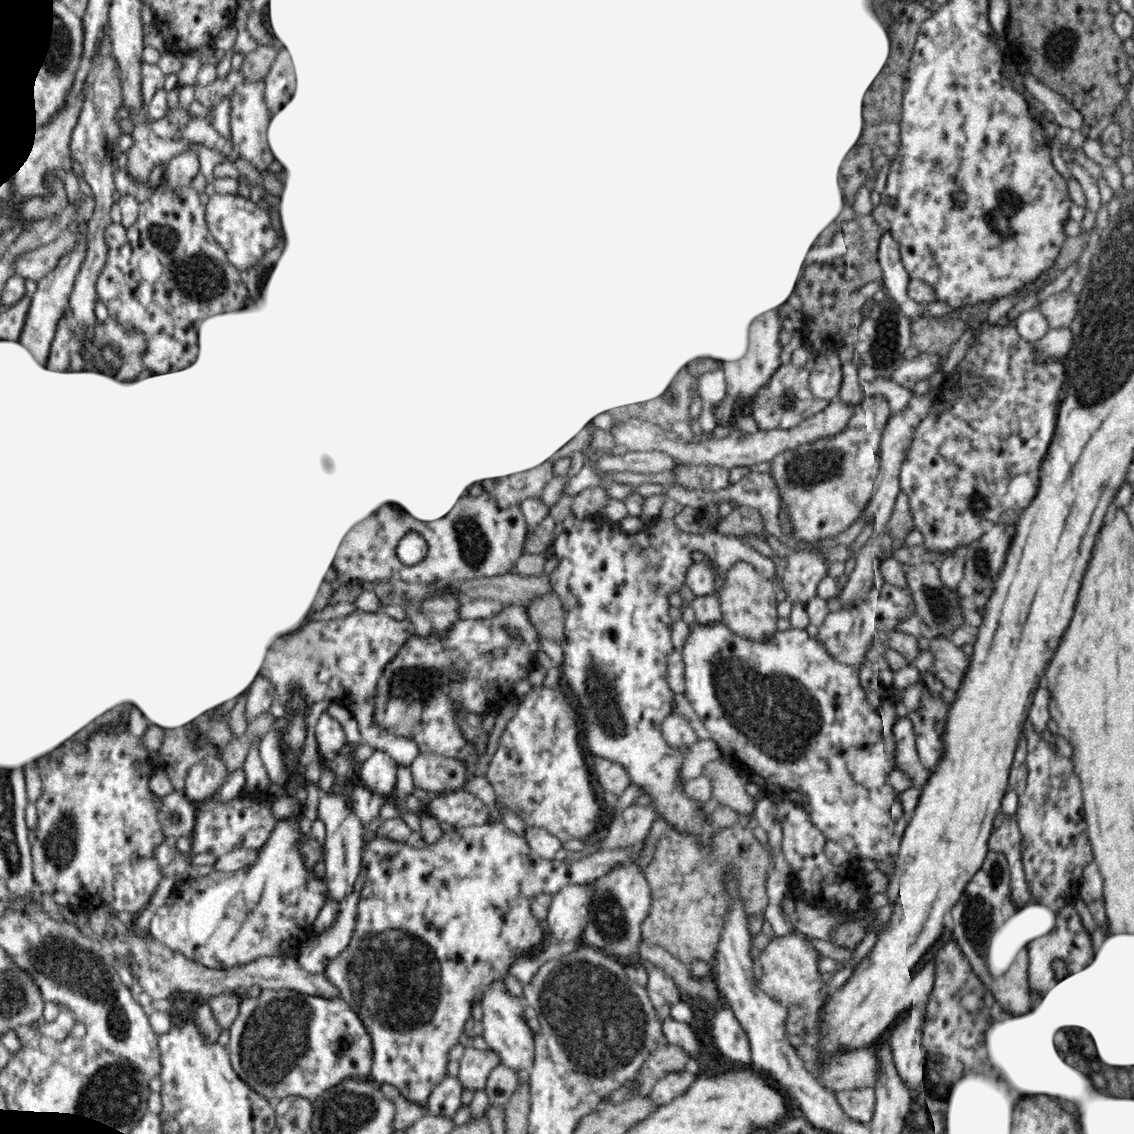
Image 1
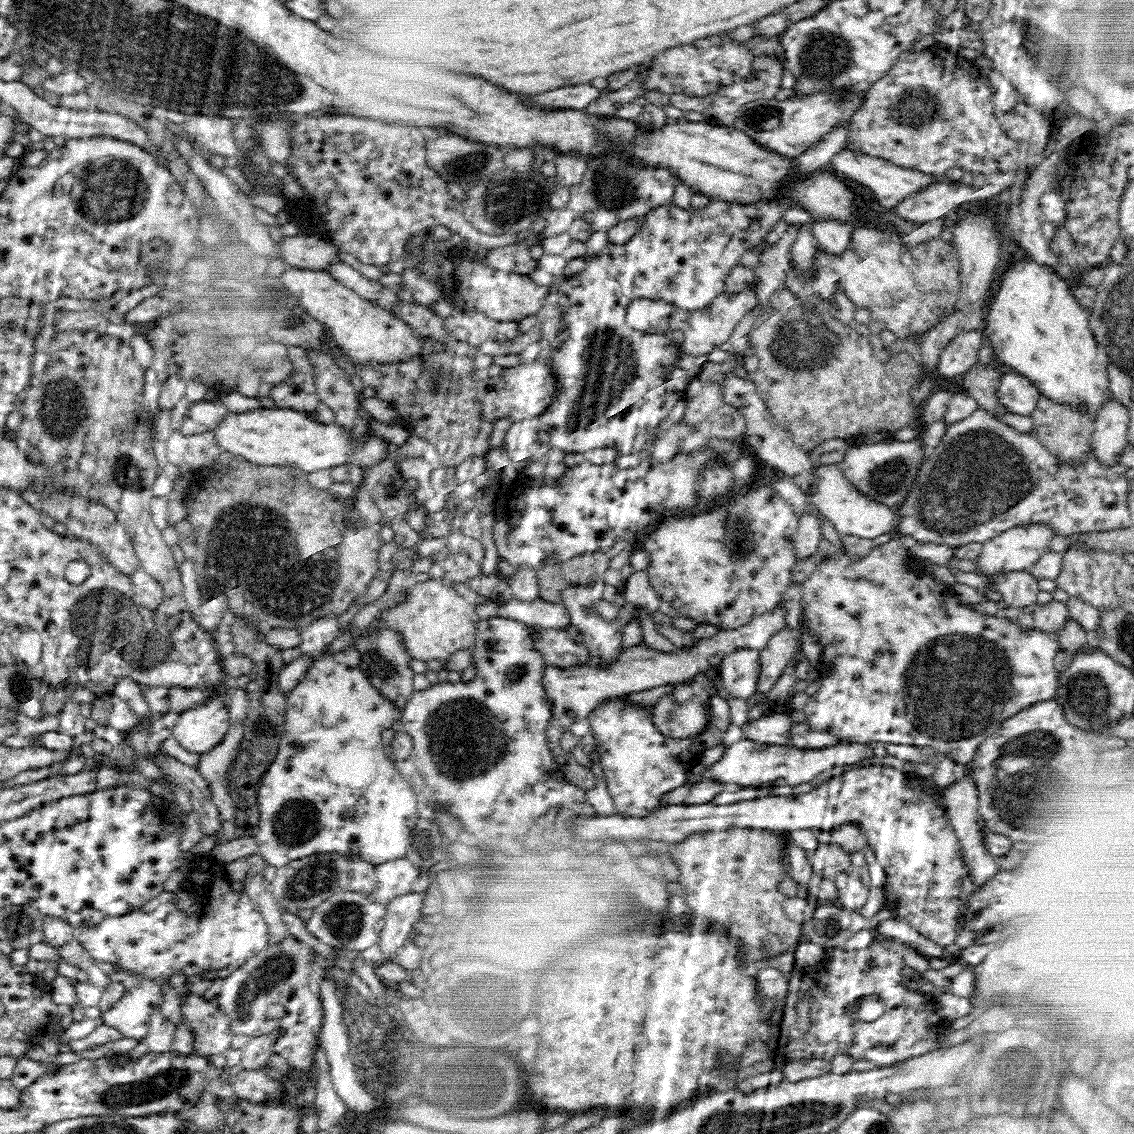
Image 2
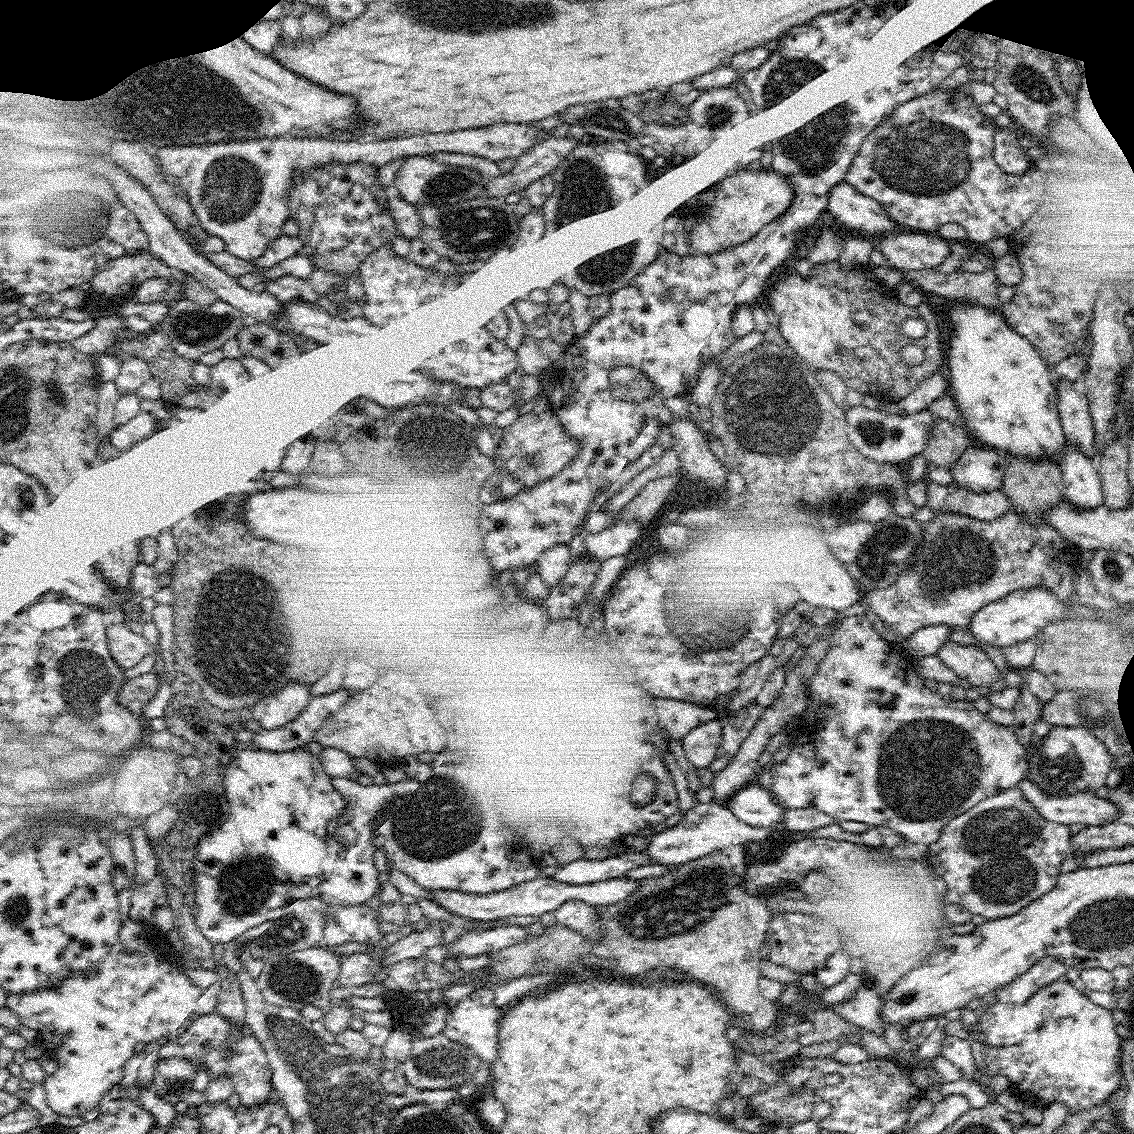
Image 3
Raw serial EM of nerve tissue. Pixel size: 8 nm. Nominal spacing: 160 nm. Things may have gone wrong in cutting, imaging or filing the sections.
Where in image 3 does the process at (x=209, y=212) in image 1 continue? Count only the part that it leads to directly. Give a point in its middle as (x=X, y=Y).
(x=137, y=996)

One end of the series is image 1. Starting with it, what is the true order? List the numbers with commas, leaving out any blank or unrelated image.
1, 2, 3

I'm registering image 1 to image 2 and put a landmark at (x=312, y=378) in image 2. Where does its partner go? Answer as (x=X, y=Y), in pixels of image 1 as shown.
(x=806, y=419)

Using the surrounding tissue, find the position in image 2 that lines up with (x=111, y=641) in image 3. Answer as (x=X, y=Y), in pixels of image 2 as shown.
(x=127, y=574)

